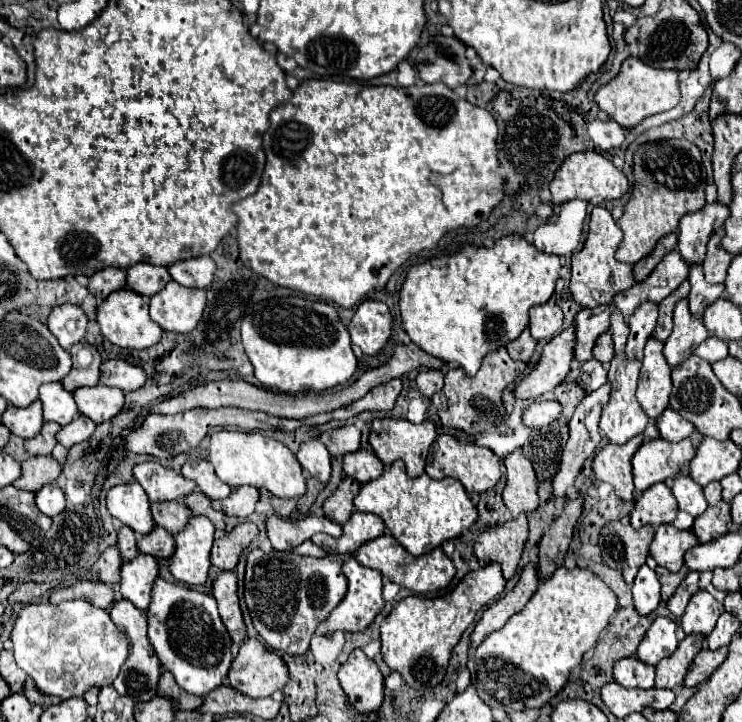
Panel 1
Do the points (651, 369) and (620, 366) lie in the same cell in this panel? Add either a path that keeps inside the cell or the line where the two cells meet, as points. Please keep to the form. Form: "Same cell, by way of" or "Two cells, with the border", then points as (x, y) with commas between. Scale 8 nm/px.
Two cells, with the border (641, 361), (641, 370), (637, 385), (636, 396), (638, 402), (640, 403), (640, 406), (642, 407), (642, 410), (646, 412), (650, 420)

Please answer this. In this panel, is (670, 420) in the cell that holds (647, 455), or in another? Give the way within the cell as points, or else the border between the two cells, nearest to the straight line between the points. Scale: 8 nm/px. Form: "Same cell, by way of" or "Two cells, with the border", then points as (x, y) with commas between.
Two cells, with the border (661, 437), (664, 440), (668, 440), (668, 442), (671, 443), (680, 442), (680, 440), (689, 438)

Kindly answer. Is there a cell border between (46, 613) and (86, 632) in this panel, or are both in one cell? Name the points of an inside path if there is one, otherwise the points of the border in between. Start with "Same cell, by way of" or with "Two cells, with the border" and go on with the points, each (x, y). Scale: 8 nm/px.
Same cell, by way of (60, 630)

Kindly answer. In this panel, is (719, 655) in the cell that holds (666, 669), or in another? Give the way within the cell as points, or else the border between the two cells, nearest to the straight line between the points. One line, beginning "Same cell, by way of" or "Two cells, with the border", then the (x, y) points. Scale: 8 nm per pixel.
Two cells, with the border (683, 685), (690, 664), (694, 661), (696, 654), (706, 646)

